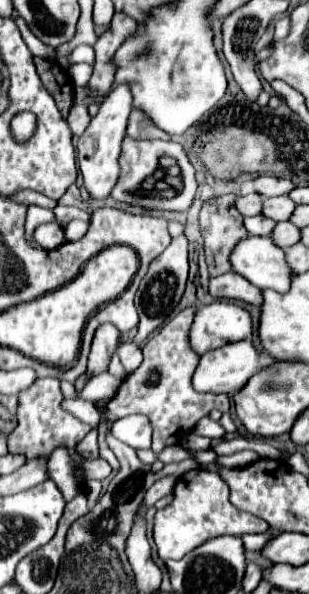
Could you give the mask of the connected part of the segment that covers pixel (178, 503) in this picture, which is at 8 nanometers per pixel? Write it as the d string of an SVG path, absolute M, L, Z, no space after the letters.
M192 470L180 476L174 488L174 500L166 508L158 510L154 516L154 542L158 548L158 556L162 560L168 558L178 560L188 552L192 552L202 542L216 536L224 536L224 534L242 536L242 534L260 534L270 530L270 526L262 518L238 510L228 500L228 496L230 496L230 488L216 472Z

